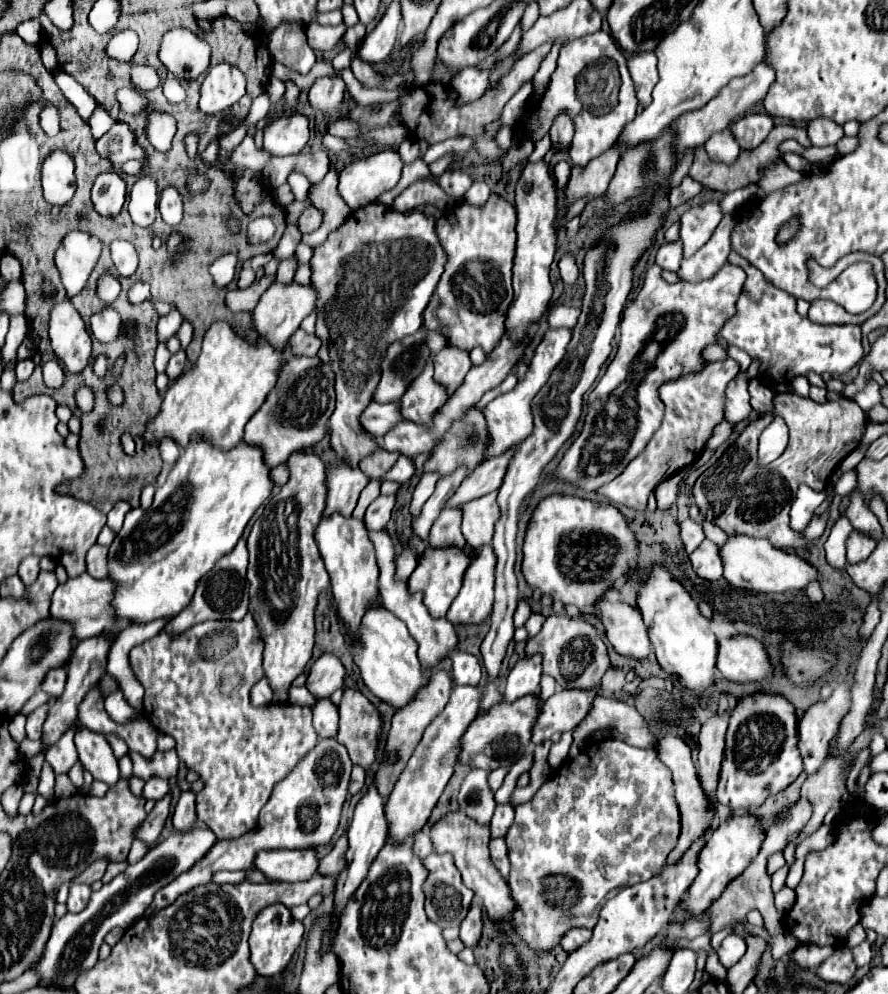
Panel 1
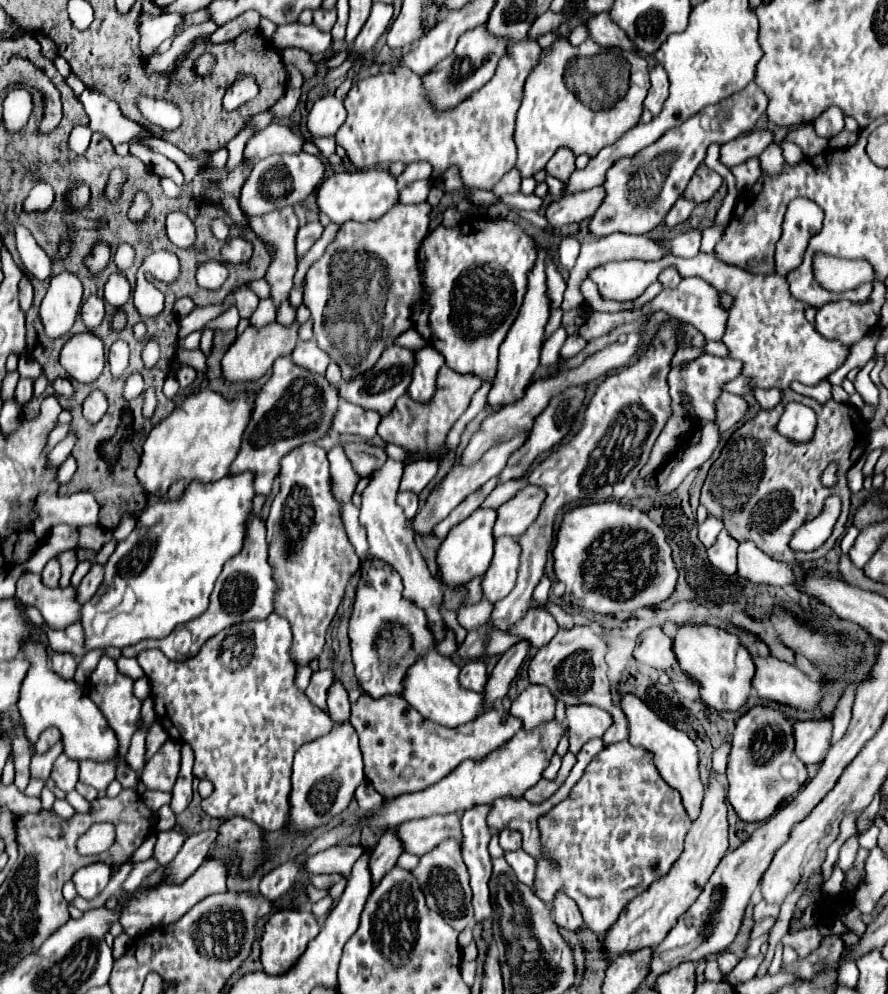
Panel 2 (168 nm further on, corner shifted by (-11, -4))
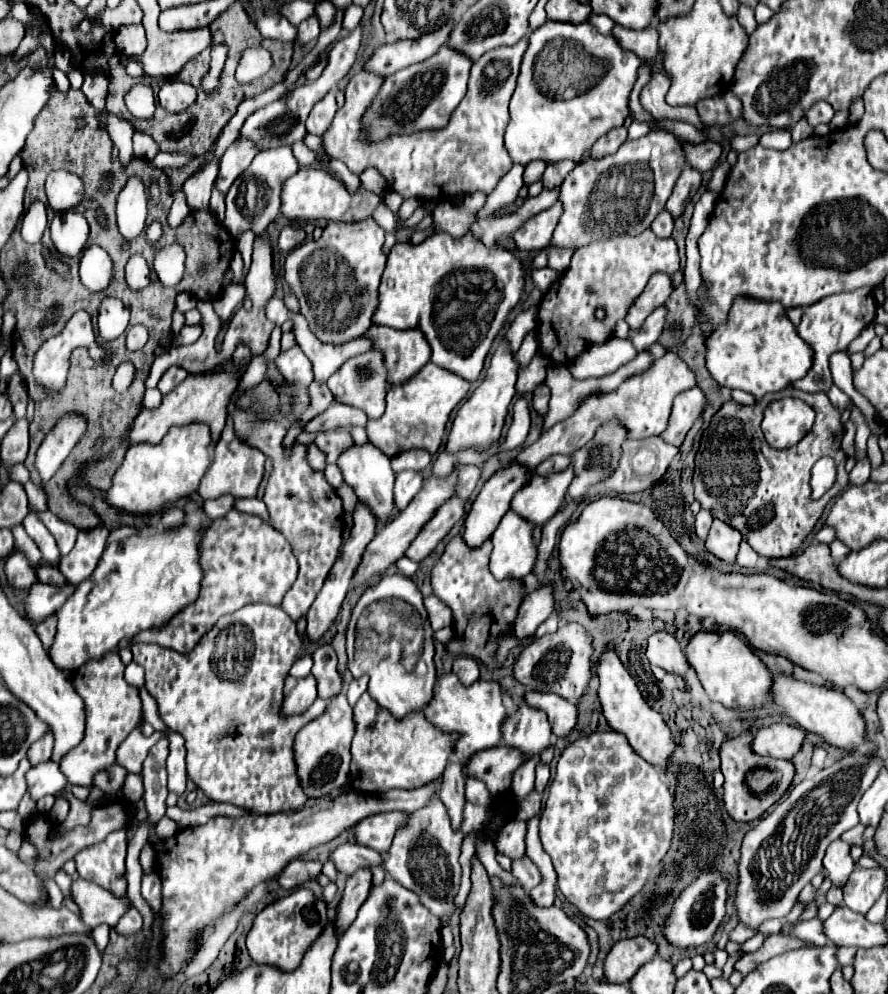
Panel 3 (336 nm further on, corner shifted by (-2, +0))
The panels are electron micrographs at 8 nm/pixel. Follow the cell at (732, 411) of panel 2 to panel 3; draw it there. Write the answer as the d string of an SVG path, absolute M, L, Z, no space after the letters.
M693 387L691 391L683 391L675 397L671 419L667 425L667 431L659 435L663 441L679 447L685 439L687 431L691 429L693 421L703 413L703 407L707 405L707 399L699 387Z

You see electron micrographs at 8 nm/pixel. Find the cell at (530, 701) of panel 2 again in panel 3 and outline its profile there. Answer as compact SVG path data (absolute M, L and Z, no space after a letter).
M521 703L517 713L507 717L503 723L503 743L505 747L521 751L525 759L539 757L551 747L551 725L543 711L531 709L527 703Z

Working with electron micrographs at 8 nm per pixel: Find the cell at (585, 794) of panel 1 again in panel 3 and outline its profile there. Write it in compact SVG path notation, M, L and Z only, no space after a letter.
M617 731L591 733L573 741L557 763L557 775L549 787L549 797L541 813L539 835L549 853L559 889L585 917L607 919L617 913L647 883L649 875L663 861L673 837L675 807L659 769L647 763Z

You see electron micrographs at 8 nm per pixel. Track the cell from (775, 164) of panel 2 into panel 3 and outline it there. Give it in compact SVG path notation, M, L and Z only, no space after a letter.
M733 135L730 146L733 147L737 153L741 153L741 151L747 151L749 147L757 145L757 141L759 141L757 135Z

